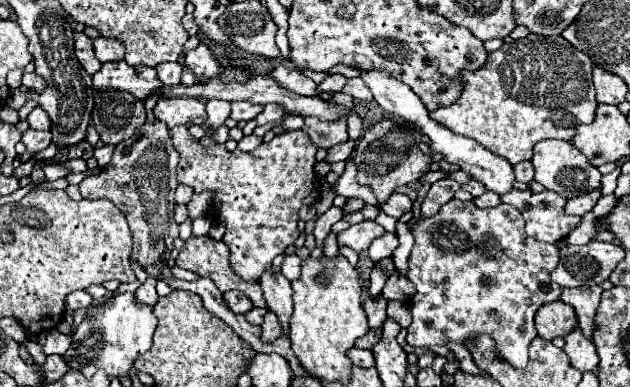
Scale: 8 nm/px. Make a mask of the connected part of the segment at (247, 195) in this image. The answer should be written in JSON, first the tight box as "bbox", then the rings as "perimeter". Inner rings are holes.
{"bbox":[171,125,317,281],"perimeter":[[[177,125],[171,129],[171,137],[175,143],[177,153],[181,155],[179,165],[177,165],[177,181],[181,185],[189,185],[195,189],[195,193],[201,191],[215,191],[215,203],[217,207],[217,217],[227,225],[223,241],[231,249],[231,267],[233,271],[243,279],[243,281],[257,281],[263,271],[271,265],[271,261],[285,253],[289,245],[295,243],[295,239],[301,235],[297,229],[299,221],[299,207],[301,205],[311,205],[315,197],[315,153],[317,147],[311,143],[309,135],[305,131],[287,131],[283,135],[275,135],[269,143],[261,143],[257,149],[245,153],[245,151],[227,151],[225,145],[201,145],[197,139],[191,137],[189,127]]]}

